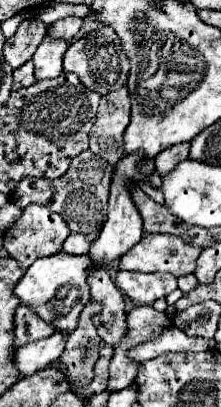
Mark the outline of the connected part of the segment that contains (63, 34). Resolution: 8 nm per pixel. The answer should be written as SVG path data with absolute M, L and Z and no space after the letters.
M68 17L68 19L60 19L60 21L52 23L52 25L48 27L48 35L50 35L52 39L72 41L80 27L82 27L82 19L78 19L78 17Z

